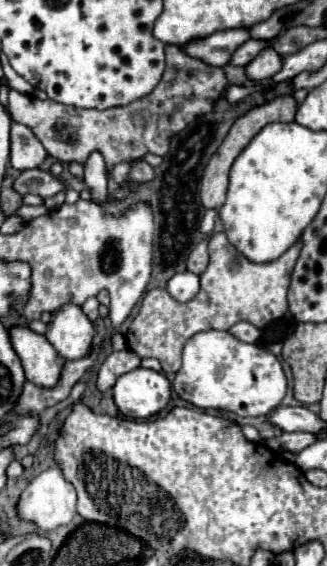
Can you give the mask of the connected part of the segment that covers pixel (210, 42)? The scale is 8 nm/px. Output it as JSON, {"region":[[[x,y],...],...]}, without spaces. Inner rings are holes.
{"region":[[[245,28],[221,30],[221,32],[205,36],[205,38],[195,38],[189,44],[185,44],[181,50],[187,56],[197,58],[209,66],[225,66],[233,54],[233,50],[237,50],[237,46],[241,46],[247,38],[249,38],[249,32]]]}

